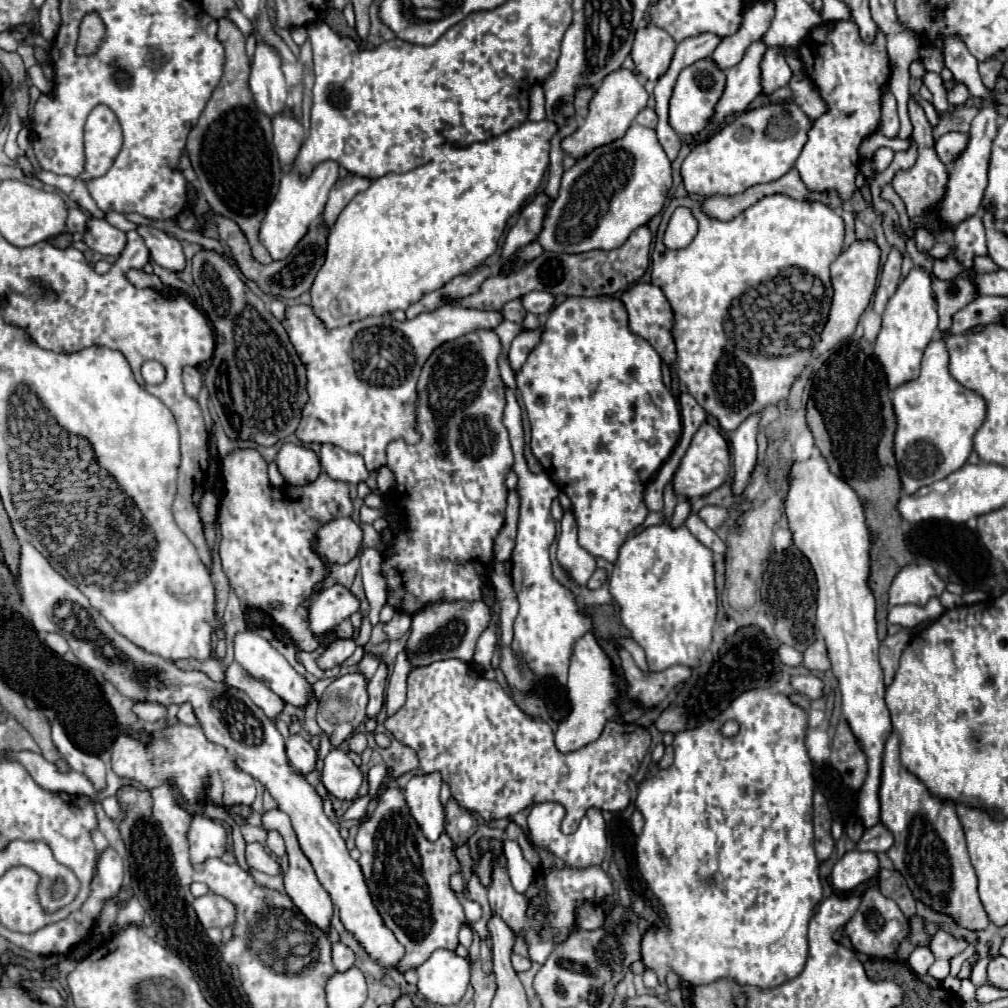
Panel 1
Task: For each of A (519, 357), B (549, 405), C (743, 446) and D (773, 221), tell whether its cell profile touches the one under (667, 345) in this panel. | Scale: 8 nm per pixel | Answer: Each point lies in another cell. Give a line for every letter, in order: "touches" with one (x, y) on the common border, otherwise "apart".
A: apart
B: touches (636, 333)
C: apart
D: touches (674, 318)

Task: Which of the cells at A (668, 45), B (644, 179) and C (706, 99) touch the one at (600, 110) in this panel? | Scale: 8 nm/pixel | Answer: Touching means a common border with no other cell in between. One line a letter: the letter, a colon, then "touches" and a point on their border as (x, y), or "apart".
A: touches (638, 76)
B: touches (606, 143)
C: apart

